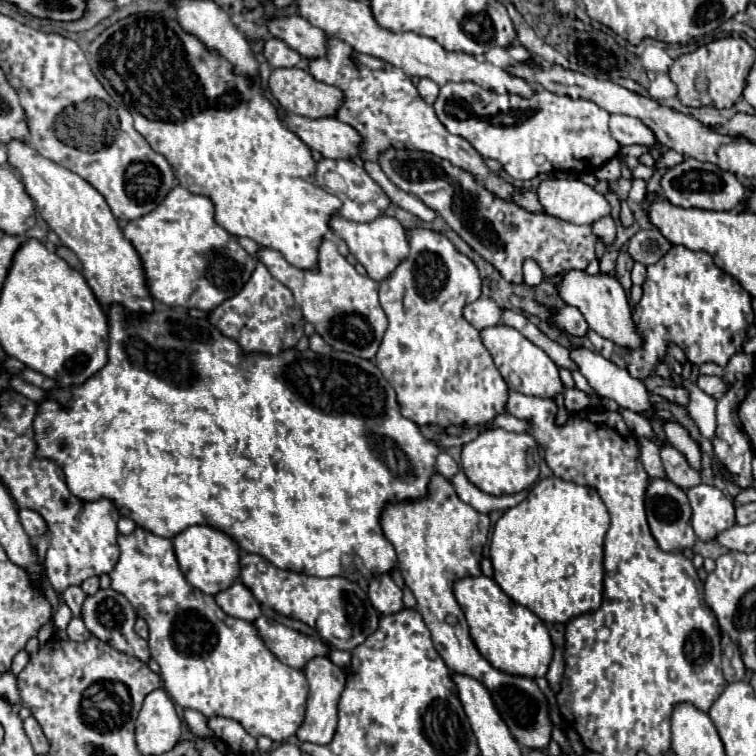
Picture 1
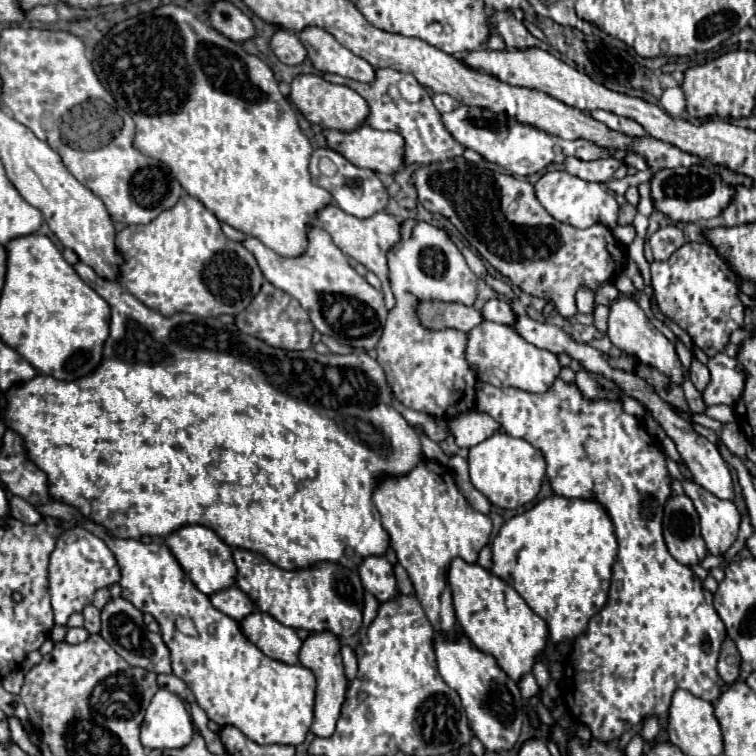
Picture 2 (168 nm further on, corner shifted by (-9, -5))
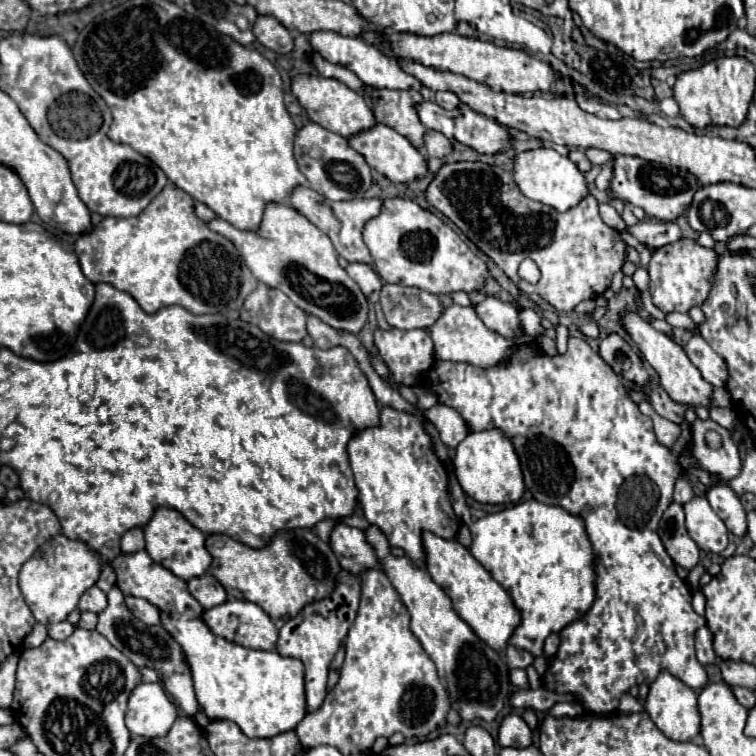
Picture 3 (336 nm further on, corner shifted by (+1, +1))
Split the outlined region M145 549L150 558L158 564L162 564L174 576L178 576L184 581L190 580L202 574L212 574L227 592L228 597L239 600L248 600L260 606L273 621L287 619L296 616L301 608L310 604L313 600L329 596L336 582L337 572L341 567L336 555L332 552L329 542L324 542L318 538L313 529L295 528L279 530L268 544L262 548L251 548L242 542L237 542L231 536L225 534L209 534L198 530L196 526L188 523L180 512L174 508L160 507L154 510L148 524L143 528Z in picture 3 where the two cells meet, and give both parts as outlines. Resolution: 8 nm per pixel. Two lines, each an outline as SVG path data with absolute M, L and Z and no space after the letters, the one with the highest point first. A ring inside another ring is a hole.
M156 508L148 524L145 524L141 529L145 539L145 549L150 558L154 562L162 564L174 576L187 581L209 571L212 556L209 556L205 544L207 534L188 523L188 520L184 519L184 516L174 508Z
M309 528L279 530L262 548L251 548L242 542L237 542L231 536L218 533L207 535L205 544L209 556L212 556L212 564L208 572L222 584L228 597L248 600L260 606L273 621L278 619L287 621L313 600L329 596L336 582L337 572L341 570L329 542L318 538L313 529Z

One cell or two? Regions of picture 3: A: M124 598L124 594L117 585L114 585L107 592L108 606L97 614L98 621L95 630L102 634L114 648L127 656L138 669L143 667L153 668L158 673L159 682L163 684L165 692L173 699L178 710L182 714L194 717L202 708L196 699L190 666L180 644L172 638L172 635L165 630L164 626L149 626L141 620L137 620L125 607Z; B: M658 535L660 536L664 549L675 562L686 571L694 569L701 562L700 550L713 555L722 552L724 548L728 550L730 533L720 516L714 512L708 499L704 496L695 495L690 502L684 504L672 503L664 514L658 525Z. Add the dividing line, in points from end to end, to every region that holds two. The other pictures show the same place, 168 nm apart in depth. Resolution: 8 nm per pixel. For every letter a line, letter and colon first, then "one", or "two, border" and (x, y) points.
A: one
B: two, border (683, 507), (684, 525), (687, 533), (700, 549)

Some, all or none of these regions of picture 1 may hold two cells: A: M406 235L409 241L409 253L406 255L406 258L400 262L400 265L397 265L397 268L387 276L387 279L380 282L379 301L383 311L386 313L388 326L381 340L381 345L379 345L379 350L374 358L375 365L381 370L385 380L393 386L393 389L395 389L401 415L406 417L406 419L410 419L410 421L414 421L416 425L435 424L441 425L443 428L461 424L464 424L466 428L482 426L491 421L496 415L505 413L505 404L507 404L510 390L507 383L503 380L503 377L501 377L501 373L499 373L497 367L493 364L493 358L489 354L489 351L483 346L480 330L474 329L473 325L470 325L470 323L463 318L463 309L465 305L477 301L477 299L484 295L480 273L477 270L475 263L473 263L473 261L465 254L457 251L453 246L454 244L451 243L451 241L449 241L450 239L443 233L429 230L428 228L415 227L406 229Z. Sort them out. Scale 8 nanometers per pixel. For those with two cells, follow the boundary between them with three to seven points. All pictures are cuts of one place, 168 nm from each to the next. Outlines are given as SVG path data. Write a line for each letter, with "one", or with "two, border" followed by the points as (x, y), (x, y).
A: one

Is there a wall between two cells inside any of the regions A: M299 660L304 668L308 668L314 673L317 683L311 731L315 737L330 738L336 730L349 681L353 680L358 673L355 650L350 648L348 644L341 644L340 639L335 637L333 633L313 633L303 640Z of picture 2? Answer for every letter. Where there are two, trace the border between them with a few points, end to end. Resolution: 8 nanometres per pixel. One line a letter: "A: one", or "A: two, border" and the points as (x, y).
A: two, border (341, 644), (338, 651), (341, 656), (345, 678), (348, 681)

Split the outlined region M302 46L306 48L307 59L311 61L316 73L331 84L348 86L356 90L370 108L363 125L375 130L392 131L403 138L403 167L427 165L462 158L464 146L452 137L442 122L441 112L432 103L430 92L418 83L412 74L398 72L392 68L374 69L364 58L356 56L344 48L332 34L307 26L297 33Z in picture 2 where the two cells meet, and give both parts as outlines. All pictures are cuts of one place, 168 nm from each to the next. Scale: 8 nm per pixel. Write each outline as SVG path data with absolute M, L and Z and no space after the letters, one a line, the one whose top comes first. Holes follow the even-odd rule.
M307 26L300 30L297 36L302 46L306 48L307 59L313 64L316 73L332 73L364 83L374 80L373 66L348 48L344 48L326 30Z
M376 68L372 82L364 83L332 73L323 73L324 80L331 84L348 86L356 90L370 108L363 125L375 130L392 131L403 138L403 167L427 165L462 158L464 146L452 137L442 122L441 112L432 103L430 92L418 83L412 74L392 68Z

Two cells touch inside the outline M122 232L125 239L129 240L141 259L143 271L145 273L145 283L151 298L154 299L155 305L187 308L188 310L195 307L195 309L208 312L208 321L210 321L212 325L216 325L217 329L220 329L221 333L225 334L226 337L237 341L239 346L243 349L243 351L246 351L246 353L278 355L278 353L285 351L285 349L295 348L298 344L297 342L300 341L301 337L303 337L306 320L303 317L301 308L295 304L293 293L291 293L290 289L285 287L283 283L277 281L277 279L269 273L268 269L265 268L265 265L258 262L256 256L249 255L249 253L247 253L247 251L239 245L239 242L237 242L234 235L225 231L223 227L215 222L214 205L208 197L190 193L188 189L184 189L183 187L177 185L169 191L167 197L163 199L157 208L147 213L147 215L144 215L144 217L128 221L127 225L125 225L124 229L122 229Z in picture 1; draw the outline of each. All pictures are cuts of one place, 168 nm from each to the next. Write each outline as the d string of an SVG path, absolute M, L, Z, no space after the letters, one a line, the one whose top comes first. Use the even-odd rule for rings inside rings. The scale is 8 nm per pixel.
M178 185L169 191L167 197L153 211L144 217L128 221L122 232L141 259L145 283L155 305L188 310L195 307L210 313L222 302L241 291L258 264L256 256L249 255L239 245L234 235L215 222L214 205L211 199L204 195L190 193L188 189Z
M260 262L237 295L210 311L208 321L216 325L226 337L237 341L246 353L264 355L278 355L285 349L295 348L304 335L306 324L301 308L295 304L293 293Z

